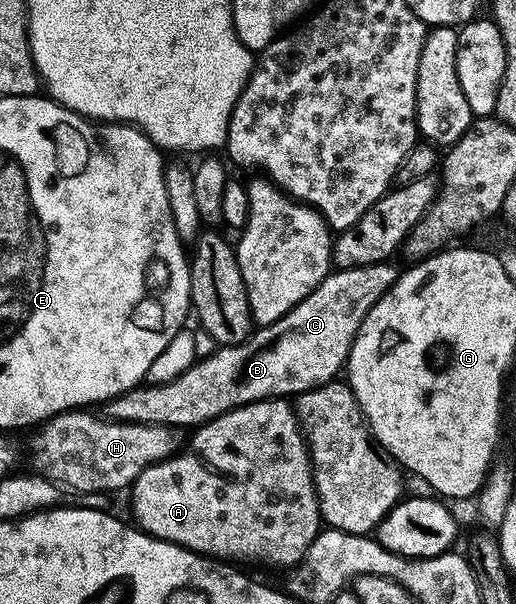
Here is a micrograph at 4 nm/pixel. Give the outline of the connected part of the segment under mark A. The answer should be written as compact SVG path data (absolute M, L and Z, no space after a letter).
M274 398L257 400L253 404L245 404L242 408L233 408L229 412L225 412L221 417L227 420L227 430L239 430L241 436L241 456L243 456L243 470L239 470L239 478L213 468L207 463L207 458L203 454L203 450L199 448L191 448L191 450L178 451L172 456L168 456L166 460L160 460L158 464L152 464L147 470L143 470L143 474L139 474L139 478L131 486L133 492L133 516L136 527L141 531L149 533L151 536L157 537L158 540L169 540L173 544L178 544L180 548L189 548L193 552L198 552L200 556L216 558L222 562L241 562L237 560L258 560L261 564L270 564L273 568L289 568L300 565L305 559L305 552L311 546L311 542L317 537L319 531L319 509L317 507L317 489L313 483L314 465L311 463L310 445L307 443L306 437L301 434L301 424L297 421L297 416L293 413L293 408L289 405L290 401L285 398Z

